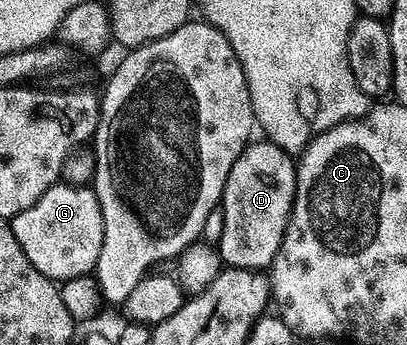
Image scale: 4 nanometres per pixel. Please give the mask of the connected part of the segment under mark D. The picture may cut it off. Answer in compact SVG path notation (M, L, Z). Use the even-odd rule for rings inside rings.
M242 175L242 183L234 187L234 195L222 195L220 221L222 222L222 247L220 258L227 268L244 267L247 269L266 269L273 264L282 248L282 239L286 236L286 226L290 223L290 210L294 207L294 196L290 193L290 183L282 183L278 175Z

